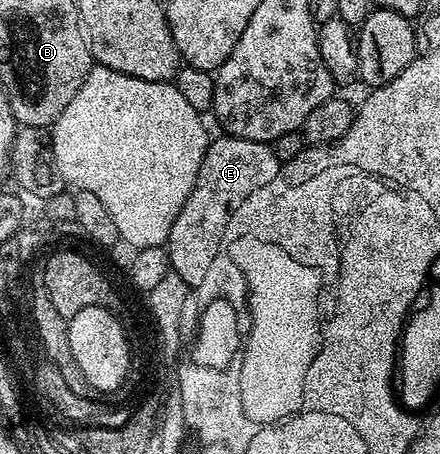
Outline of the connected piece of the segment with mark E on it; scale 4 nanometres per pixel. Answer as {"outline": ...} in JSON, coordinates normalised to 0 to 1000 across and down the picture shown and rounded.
{"outline":[[[527,300],[486,302],[461,344],[461,361],[452,361],[452,388],[443,396],[443,414],[434,414],[434,432],[425,432],[425,449],[398,476],[398,493],[389,493],[389,511],[380,548],[389,595],[407,604],[432,634],[455,634],[461,615],[477,595],[477,575],[507,529],[507,500],[514,478],[530,469],[598,405],[625,396],[641,359],[632,357],[618,319],[607,313],[552,308]]]}

